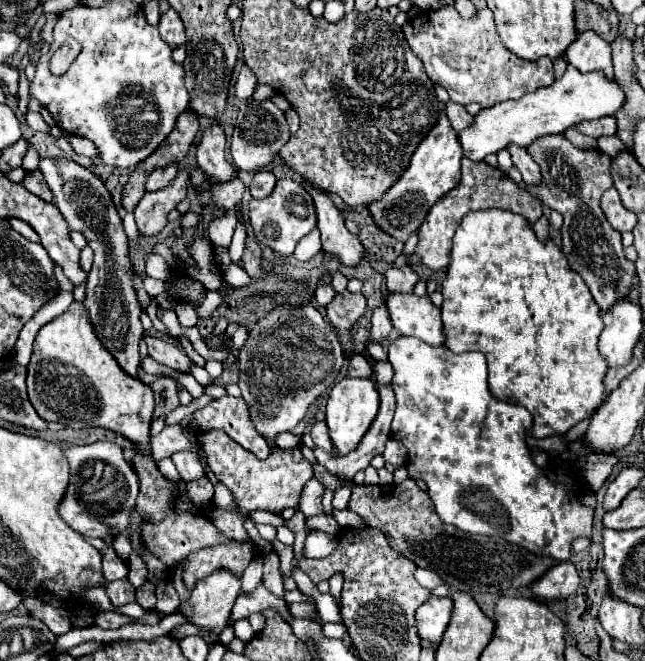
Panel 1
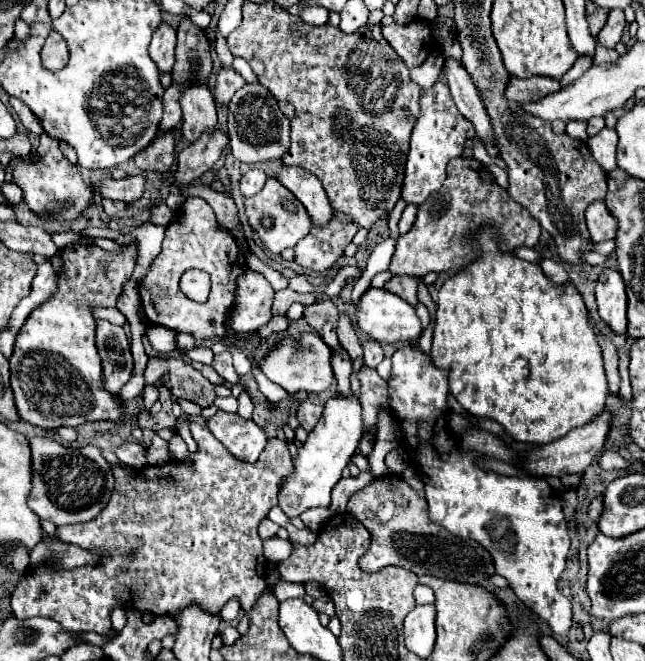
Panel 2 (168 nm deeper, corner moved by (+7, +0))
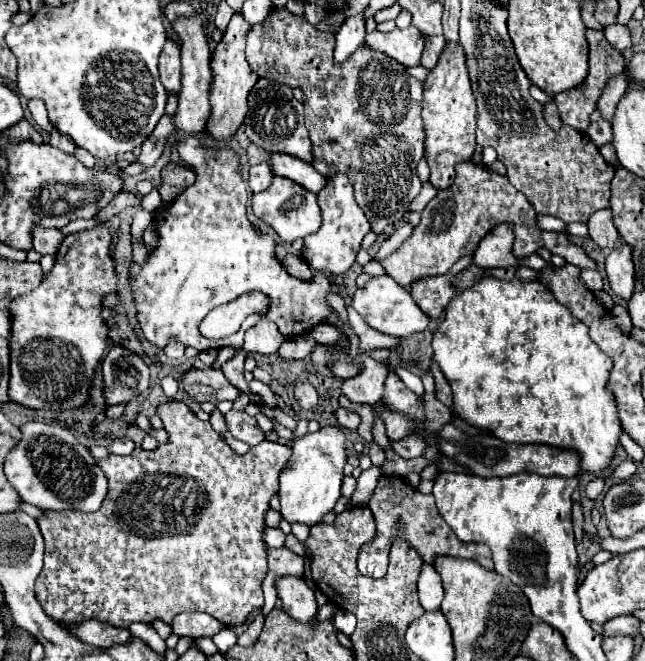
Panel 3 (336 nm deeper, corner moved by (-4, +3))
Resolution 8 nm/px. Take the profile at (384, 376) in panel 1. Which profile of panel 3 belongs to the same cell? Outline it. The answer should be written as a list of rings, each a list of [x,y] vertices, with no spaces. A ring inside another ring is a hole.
[[[370,466],[368,470],[364,470],[358,478],[358,486],[356,486],[356,492],[352,496],[352,504],[354,506],[366,506],[378,480],[382,476],[382,468],[380,466]]]

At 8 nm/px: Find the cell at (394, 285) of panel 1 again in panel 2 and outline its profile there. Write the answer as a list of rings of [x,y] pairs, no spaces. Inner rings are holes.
[[[397,275],[397,277],[391,277],[387,283],[385,283],[385,289],[399,295],[401,299],[405,299],[409,305],[417,307],[419,299],[417,299],[417,285],[419,285],[419,279],[417,277],[409,277],[409,275]]]

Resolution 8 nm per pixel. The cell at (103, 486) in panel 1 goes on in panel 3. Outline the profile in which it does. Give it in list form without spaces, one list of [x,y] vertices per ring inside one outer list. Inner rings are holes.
[[[30,422],[20,430],[22,440],[4,462],[6,476],[20,498],[42,510],[96,512],[108,496],[108,478],[92,458],[90,448],[54,424]]]

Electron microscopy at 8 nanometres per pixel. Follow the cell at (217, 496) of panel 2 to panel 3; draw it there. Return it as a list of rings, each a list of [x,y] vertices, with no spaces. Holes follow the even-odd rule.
[[[166,402],[158,406],[158,416],[164,422],[164,430],[170,434],[170,444],[158,446],[154,452],[146,452],[142,448],[136,448],[128,456],[118,456],[110,454],[108,458],[100,460],[100,468],[106,472],[110,488],[108,488],[108,498],[104,500],[102,508],[92,514],[84,512],[46,512],[44,518],[38,520],[44,542],[46,542],[46,552],[44,552],[44,568],[40,576],[36,578],[36,600],[44,608],[44,612],[62,624],[76,624],[82,620],[102,620],[108,622],[116,628],[128,628],[132,622],[154,622],[156,618],[164,620],[166,624],[172,622],[172,618],[184,610],[198,610],[198,612],[208,612],[216,620],[224,624],[242,624],[246,622],[248,614],[252,610],[262,610],[264,608],[264,594],[262,594],[262,580],[268,572],[268,546],[264,544],[264,516],[270,508],[272,496],[276,496],[278,488],[278,476],[280,470],[286,466],[286,462],[292,456],[290,446],[282,446],[278,442],[268,442],[264,440],[262,444],[250,448],[244,456],[238,456],[230,450],[230,446],[218,436],[218,432],[212,430],[210,422],[202,422],[194,416],[194,412],[180,402]]]

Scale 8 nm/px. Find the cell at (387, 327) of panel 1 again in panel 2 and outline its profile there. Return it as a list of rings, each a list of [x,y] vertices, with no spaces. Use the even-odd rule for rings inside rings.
[[[367,341],[367,343],[363,345],[363,349],[365,349],[363,367],[371,367],[371,369],[375,369],[375,367],[383,361],[383,357],[385,357],[381,345],[377,345],[377,343],[373,343],[373,341]]]

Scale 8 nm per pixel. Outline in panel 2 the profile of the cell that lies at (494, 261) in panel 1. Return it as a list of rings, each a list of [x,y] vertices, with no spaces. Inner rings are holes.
[[[483,229],[477,237],[475,237],[475,251],[479,253],[477,261],[471,261],[461,273],[457,273],[455,277],[447,279],[443,283],[443,287],[439,289],[439,297],[437,297],[437,323],[433,329],[433,347],[431,347],[431,359],[433,365],[449,371],[447,381],[449,381],[449,393],[461,403],[461,407],[473,415],[473,417],[481,417],[481,419],[493,419],[499,425],[505,427],[505,431],[521,443],[535,443],[535,445],[545,445],[551,441],[561,439],[563,435],[567,435],[571,429],[581,427],[591,423],[593,419],[597,419],[603,409],[605,409],[605,399],[607,399],[607,379],[605,379],[605,369],[603,369],[603,357],[601,357],[601,347],[595,341],[595,333],[587,321],[587,307],[583,303],[583,297],[579,295],[579,291],[575,289],[573,283],[567,283],[565,287],[555,285],[551,279],[547,279],[541,271],[541,267],[537,263],[527,263],[511,253],[503,253],[497,249],[497,239],[495,233],[491,229]]]

